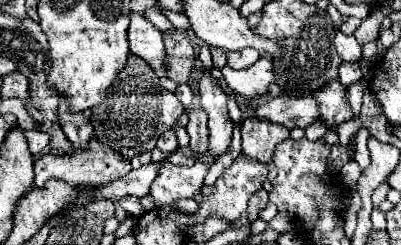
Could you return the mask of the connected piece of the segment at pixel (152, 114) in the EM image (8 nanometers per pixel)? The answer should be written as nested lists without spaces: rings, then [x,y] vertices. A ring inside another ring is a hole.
[[[129,54],[127,66],[113,80],[111,88],[107,88],[107,98],[91,110],[89,122],[95,128],[95,138],[99,142],[115,148],[115,152],[129,156],[131,160],[137,154],[153,150],[159,136],[175,128],[183,112],[185,110],[177,96],[159,84],[155,72],[151,72],[151,68],[143,64],[143,60]]]

